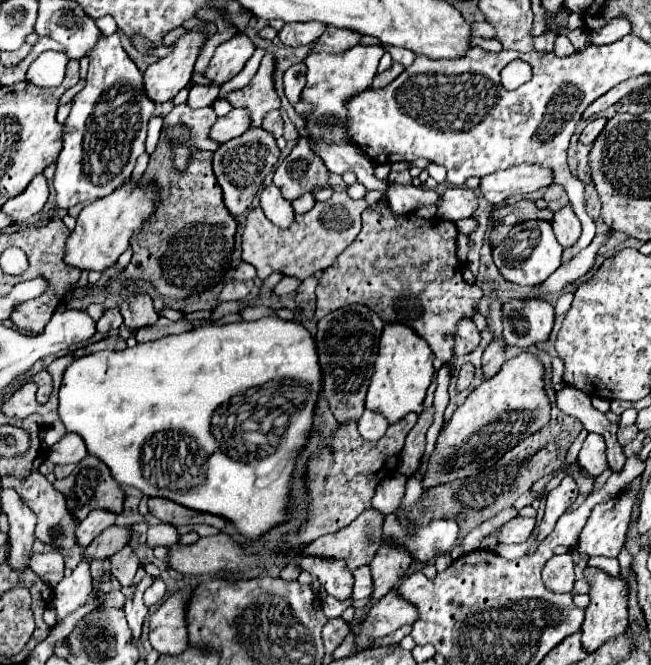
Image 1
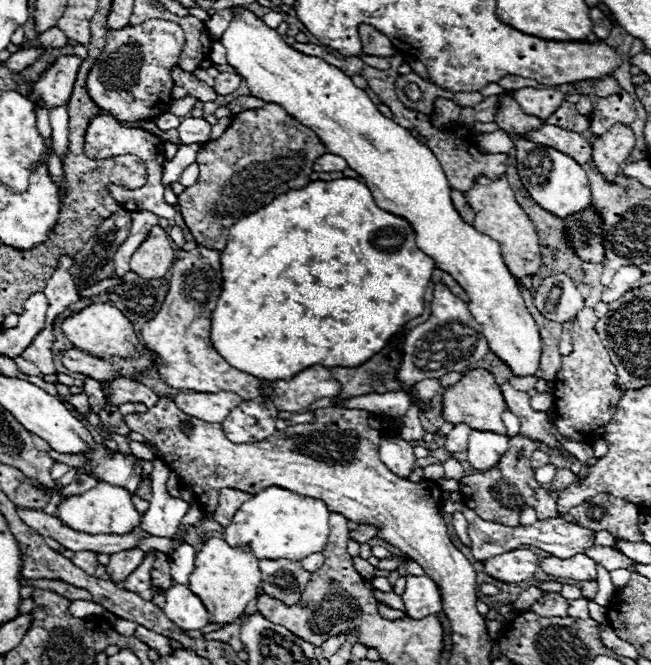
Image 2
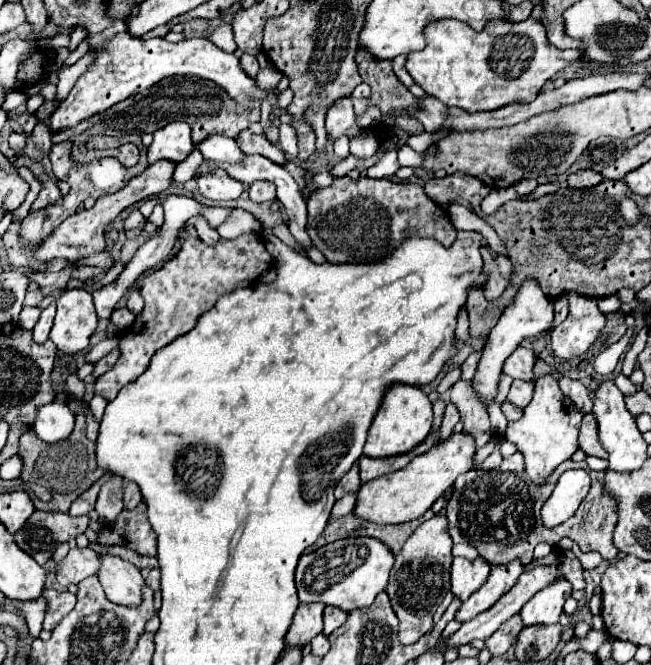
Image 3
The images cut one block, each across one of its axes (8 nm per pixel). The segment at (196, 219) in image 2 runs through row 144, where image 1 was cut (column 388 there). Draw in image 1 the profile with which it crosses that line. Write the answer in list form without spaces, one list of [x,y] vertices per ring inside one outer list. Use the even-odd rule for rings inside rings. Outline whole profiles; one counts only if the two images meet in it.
[[[376,202],[372,204],[364,214],[362,214],[362,232],[356,236],[356,240],[334,260],[332,266],[328,266],[324,272],[322,272],[322,280],[318,280],[318,288],[316,288],[316,298],[318,298],[318,308],[316,308],[316,320],[324,318],[326,314],[330,314],[332,310],[338,310],[342,306],[348,306],[348,304],[362,304],[362,306],[368,306],[370,310],[374,310],[386,324],[404,324],[404,326],[410,326],[418,336],[422,336],[432,352],[450,368],[450,372],[454,370],[454,334],[456,334],[456,326],[462,318],[472,318],[476,314],[476,308],[478,308],[478,302],[480,298],[484,296],[482,290],[478,286],[470,286],[464,282],[462,278],[462,262],[458,260],[456,256],[456,236],[458,236],[458,228],[452,220],[448,218],[442,218],[442,216],[434,216],[434,218],[396,218],[400,214],[394,214],[392,208],[386,204],[386,202]]]

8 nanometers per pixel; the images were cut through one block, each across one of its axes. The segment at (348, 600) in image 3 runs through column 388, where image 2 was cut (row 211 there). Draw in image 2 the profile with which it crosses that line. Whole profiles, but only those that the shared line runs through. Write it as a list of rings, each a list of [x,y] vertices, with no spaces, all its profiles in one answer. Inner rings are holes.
[[[514,138],[514,146],[516,146],[516,162],[518,162],[518,176],[524,184],[526,190],[530,190],[530,196],[544,208],[550,210],[552,214],[564,218],[572,212],[580,212],[586,206],[590,206],[590,184],[586,178],[586,172],[580,168],[580,164],[554,150],[554,148],[546,148],[528,140],[518,140]]]

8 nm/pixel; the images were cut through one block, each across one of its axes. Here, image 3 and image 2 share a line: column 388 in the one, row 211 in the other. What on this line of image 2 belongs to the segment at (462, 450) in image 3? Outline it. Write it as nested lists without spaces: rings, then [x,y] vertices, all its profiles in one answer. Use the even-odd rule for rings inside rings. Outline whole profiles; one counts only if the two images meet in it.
[[[506,174],[498,180],[490,178],[476,178],[476,184],[470,192],[464,192],[476,218],[474,228],[488,234],[502,246],[502,258],[506,258],[506,266],[510,266],[510,272],[518,278],[532,276],[540,268],[540,246],[538,246],[538,234],[526,216],[526,212],[520,208],[520,204],[514,198],[514,192],[508,184]]]

